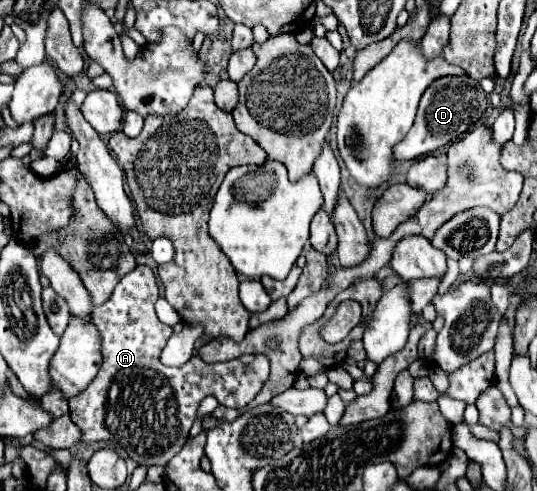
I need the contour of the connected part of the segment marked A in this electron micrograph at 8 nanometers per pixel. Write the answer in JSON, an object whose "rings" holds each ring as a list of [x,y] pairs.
{"rings":[[[138,265],[136,270],[132,270],[120,280],[108,302],[92,308],[94,324],[98,326],[102,336],[104,362],[96,378],[86,386],[86,390],[68,400],[70,418],[82,432],[80,436],[82,444],[92,444],[100,440],[116,442],[120,448],[126,450],[126,454],[134,462],[146,468],[166,466],[170,462],[170,458],[182,448],[184,440],[188,438],[190,426],[196,418],[196,408],[202,402],[202,398],[210,394],[208,390],[218,390],[216,384],[218,366],[206,364],[198,356],[190,358],[188,364],[184,364],[182,368],[168,368],[160,362],[160,352],[166,340],[172,336],[172,328],[158,320],[154,312],[156,298],[158,298],[158,286],[152,270],[146,265]]]}

